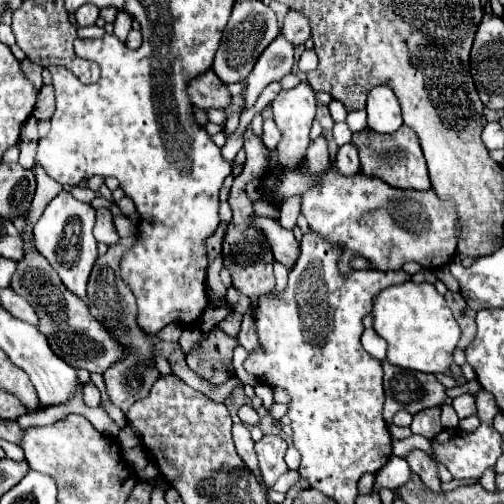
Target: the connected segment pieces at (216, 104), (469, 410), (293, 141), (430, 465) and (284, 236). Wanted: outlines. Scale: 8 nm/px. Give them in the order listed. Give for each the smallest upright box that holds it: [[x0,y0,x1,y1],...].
[[188,70,232,110],[452,394,476,418],[272,84,330,170],[406,450,442,492],[252,216,300,270]]

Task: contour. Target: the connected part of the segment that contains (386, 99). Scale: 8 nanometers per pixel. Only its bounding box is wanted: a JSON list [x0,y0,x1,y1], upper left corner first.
[366,86,402,134]

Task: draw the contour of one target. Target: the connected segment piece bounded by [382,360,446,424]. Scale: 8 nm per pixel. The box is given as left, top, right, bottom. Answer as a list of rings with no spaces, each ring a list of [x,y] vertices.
[[[382,362],[384,368],[384,420],[392,424],[392,416],[398,410],[408,410],[410,414],[418,414],[420,410],[440,406],[446,398],[446,388],[434,378],[434,374],[404,370],[398,366]]]

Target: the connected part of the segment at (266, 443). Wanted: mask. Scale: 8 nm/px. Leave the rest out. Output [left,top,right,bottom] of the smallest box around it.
[256,436,288,488]

